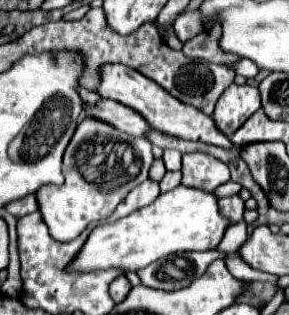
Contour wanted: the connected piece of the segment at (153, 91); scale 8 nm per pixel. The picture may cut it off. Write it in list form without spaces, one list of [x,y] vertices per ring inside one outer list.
[[[104,64],[100,68],[100,84],[96,86],[94,92],[100,98],[110,98],[110,100],[122,102],[124,106],[136,110],[138,114],[142,114],[142,118],[152,128],[156,128],[160,132],[172,134],[182,140],[194,140],[194,142],[198,140],[198,142],[206,142],[206,144],[222,146],[222,148],[232,148],[232,142],[218,130],[212,116],[206,116],[200,110],[194,110],[194,106],[186,106],[184,102],[178,102],[172,94],[166,94],[166,90],[162,90],[162,86],[158,86],[150,78],[142,76],[134,68],[128,68],[124,64]]]

